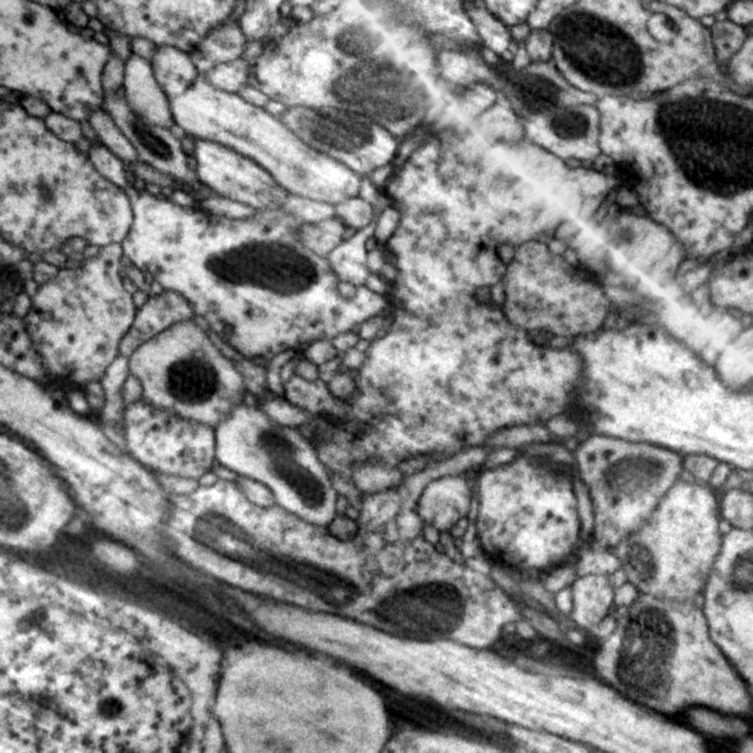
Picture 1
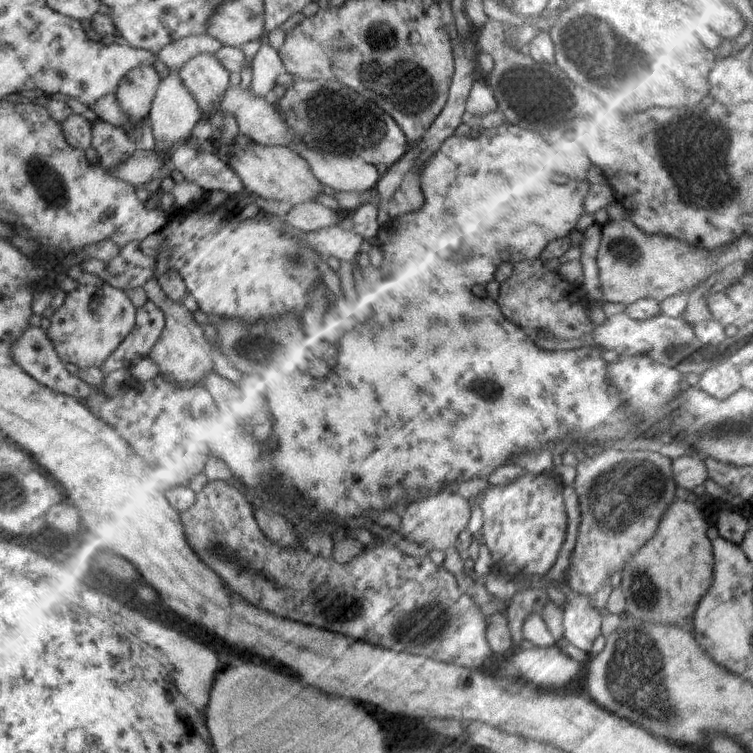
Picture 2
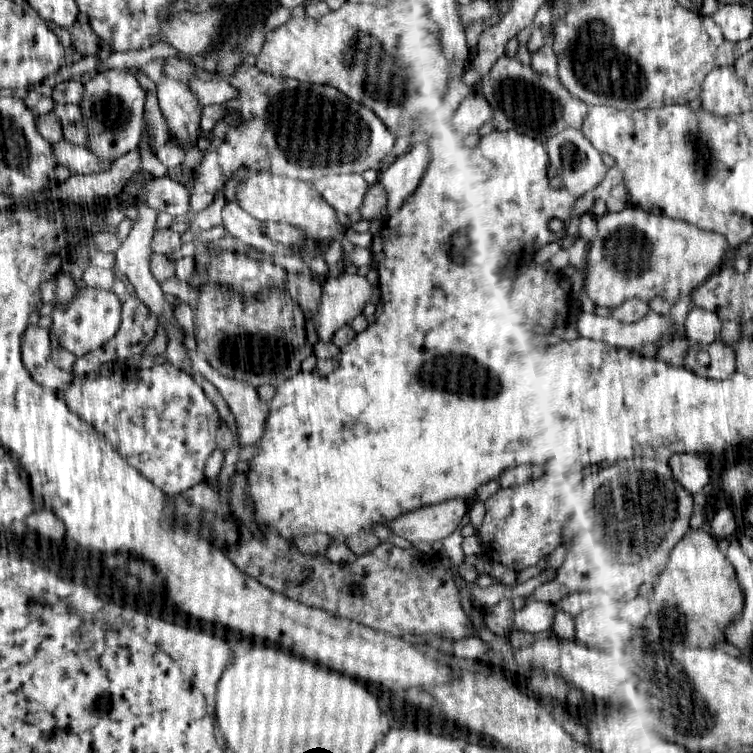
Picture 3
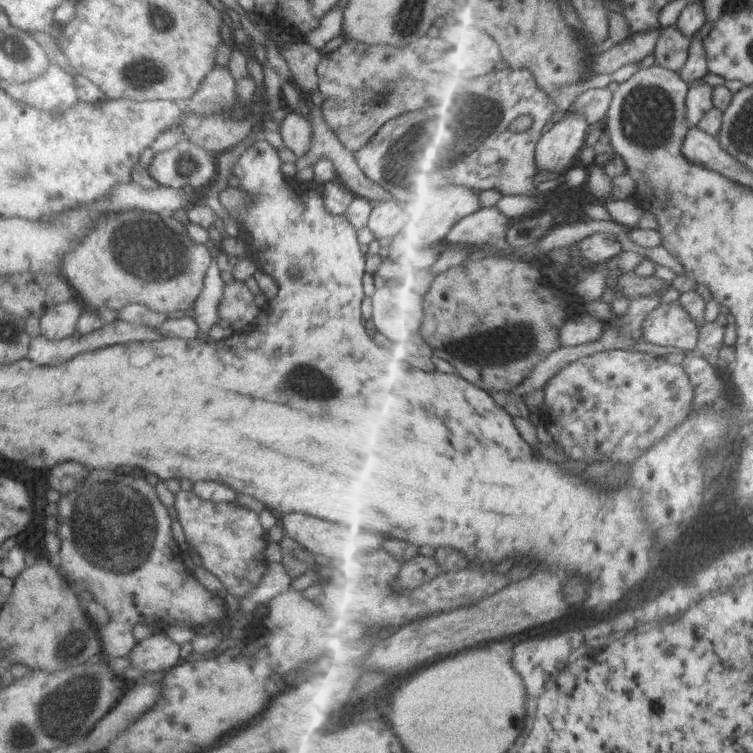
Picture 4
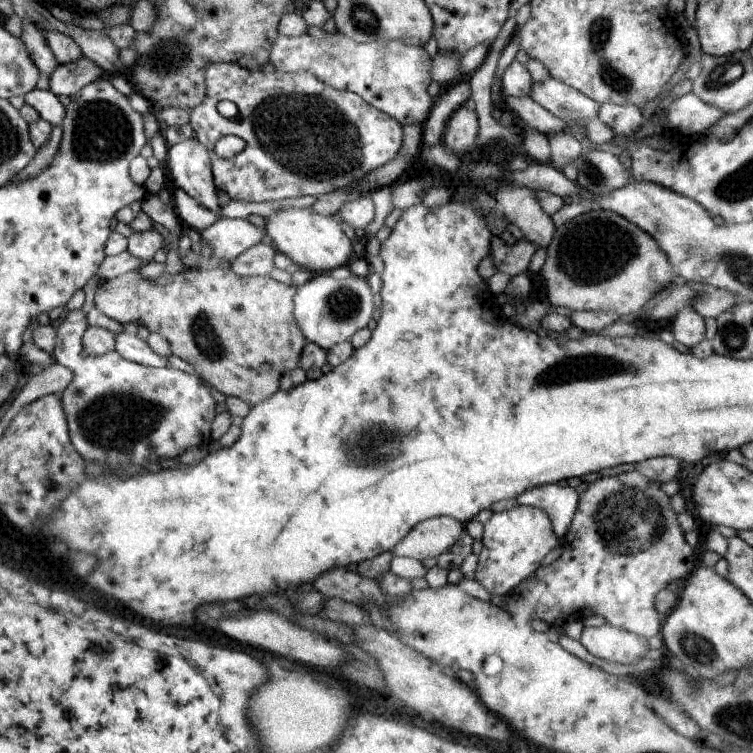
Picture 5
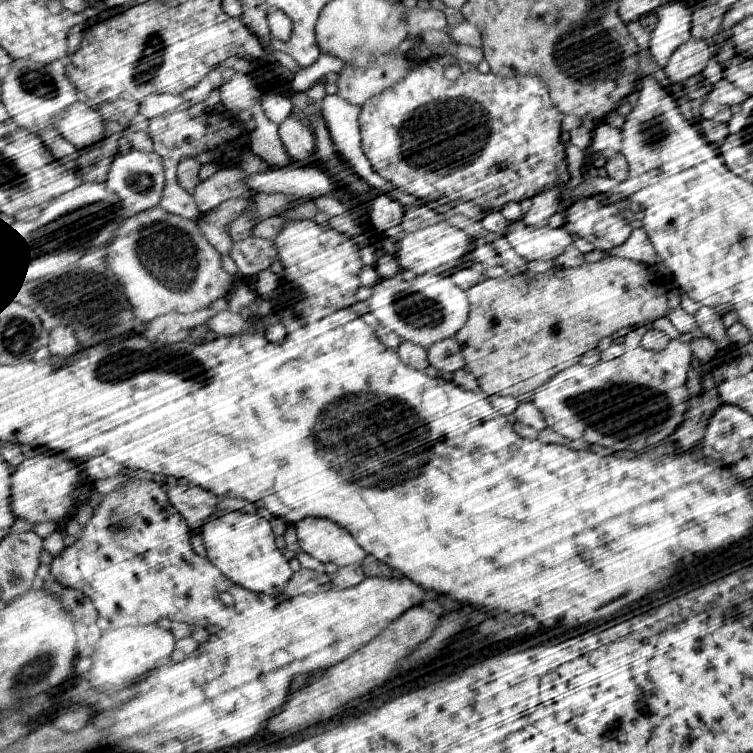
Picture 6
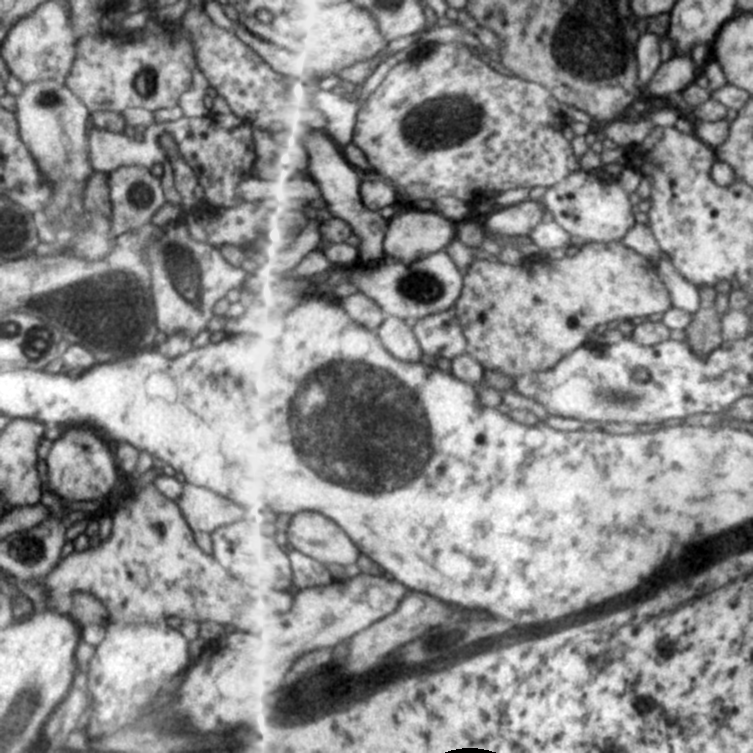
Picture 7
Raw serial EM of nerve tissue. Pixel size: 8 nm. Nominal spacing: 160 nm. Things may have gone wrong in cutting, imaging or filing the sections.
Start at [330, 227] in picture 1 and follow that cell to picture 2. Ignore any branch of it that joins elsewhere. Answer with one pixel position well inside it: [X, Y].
[311, 217]

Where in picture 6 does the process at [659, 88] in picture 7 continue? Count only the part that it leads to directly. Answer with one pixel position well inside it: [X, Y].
[689, 60]

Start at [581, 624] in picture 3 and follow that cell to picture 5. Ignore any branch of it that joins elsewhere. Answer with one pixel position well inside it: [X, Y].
[611, 644]

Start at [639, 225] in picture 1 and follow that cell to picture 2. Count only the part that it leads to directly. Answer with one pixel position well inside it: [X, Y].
[632, 265]

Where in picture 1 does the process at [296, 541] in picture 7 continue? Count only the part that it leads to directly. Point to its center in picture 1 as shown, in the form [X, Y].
[442, 501]

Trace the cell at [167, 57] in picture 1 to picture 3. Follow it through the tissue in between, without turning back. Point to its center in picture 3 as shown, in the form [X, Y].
[182, 111]

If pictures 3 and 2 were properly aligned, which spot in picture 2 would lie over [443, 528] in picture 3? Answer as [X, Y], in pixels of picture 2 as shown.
[443, 541]

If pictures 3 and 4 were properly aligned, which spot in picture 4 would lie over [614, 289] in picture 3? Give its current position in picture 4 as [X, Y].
[147, 285]

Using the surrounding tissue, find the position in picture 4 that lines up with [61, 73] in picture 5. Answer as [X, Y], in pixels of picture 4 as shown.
[690, 61]

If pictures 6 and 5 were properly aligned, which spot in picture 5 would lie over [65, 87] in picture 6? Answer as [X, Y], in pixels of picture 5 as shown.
[687, 87]

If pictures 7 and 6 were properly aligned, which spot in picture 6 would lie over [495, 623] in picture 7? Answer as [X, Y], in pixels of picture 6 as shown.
[508, 630]

